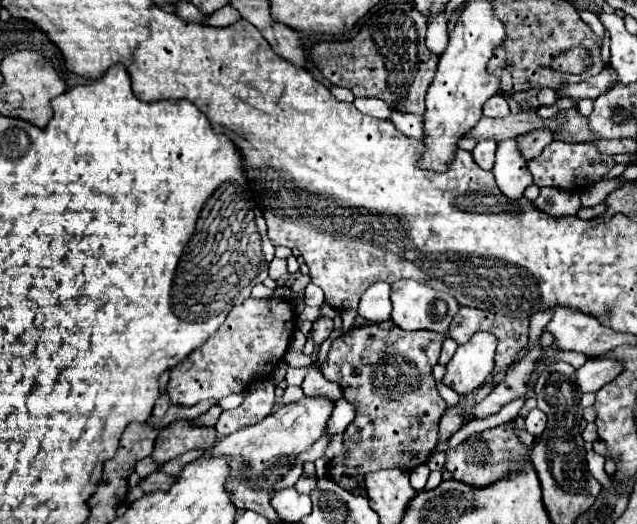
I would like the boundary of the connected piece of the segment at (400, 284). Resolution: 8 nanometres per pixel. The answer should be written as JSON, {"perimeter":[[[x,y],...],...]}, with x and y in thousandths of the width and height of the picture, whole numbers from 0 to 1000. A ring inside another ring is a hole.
{"perimeter":[[[647,532],[622,536],[615,544],[612,571],[615,571],[615,605],[612,609],[637,632],[672,628],[672,632],[703,635],[703,620],[722,586],[710,563],[684,555]],[[684,574],[700,578],[703,594],[697,605],[684,601]]]}

